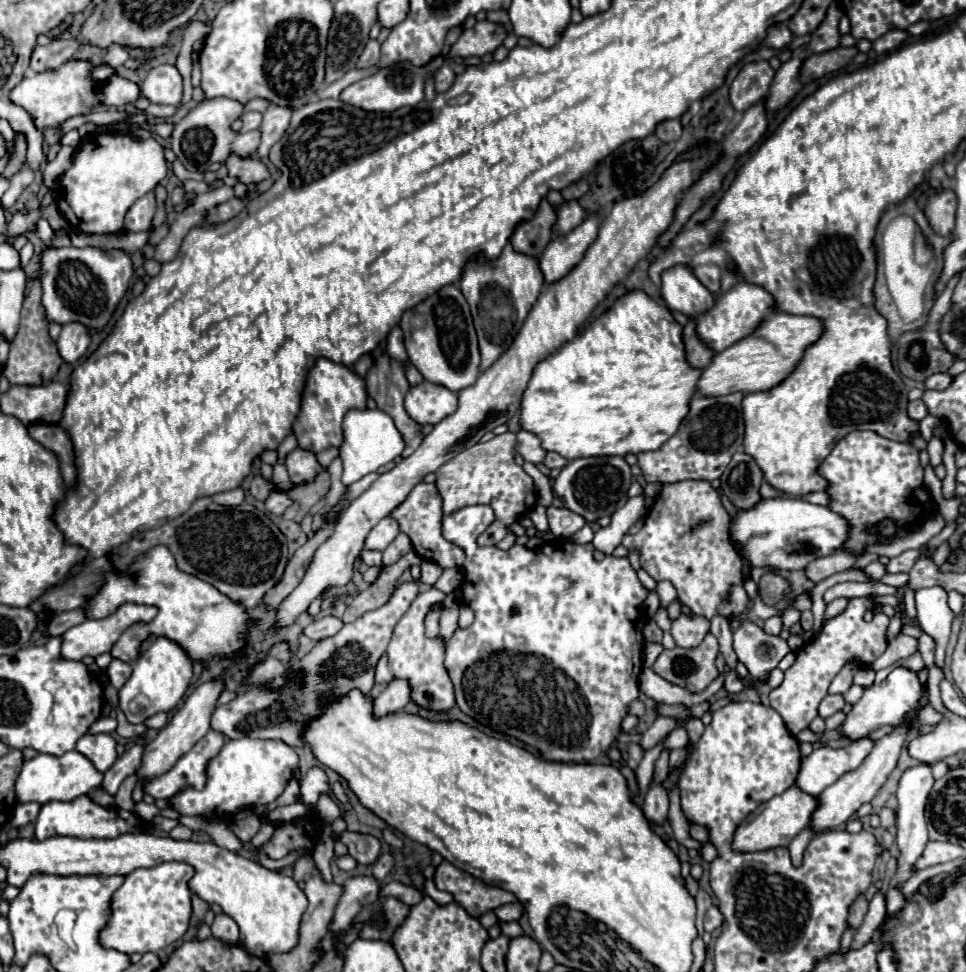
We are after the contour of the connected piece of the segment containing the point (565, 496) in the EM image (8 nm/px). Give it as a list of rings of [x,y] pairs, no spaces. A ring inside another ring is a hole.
[[[582,457],[570,461],[554,481],[554,491],[562,499],[564,507],[582,515],[588,523],[600,517],[610,517],[628,501],[628,487],[632,483],[630,465],[624,457]]]

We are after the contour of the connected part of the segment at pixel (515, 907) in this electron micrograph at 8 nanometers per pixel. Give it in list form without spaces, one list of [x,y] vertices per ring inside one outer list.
[[[508,903],[508,905],[500,905],[496,911],[496,917],[500,921],[518,921],[522,915],[522,905],[520,903]]]

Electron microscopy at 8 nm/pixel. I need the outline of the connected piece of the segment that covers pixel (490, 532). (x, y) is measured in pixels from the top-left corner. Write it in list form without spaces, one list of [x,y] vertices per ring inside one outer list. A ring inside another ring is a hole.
[[[504,433],[486,443],[476,443],[474,447],[462,451],[460,455],[450,459],[444,467],[436,471],[436,483],[444,483],[436,487],[442,495],[446,515],[468,505],[492,507],[496,521],[480,535],[480,541],[478,541],[480,547],[496,545],[510,531],[510,525],[536,505],[534,481],[520,465],[516,465],[514,447],[516,447],[516,435]]]

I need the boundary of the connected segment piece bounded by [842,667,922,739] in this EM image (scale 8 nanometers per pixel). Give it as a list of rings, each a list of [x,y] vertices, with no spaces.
[[[894,667],[880,685],[868,687],[862,699],[846,715],[846,721],[842,723],[844,735],[850,739],[862,739],[880,725],[896,725],[896,721],[904,721],[908,711],[916,709],[920,693],[922,693],[922,687],[920,687],[918,675],[906,667]]]

